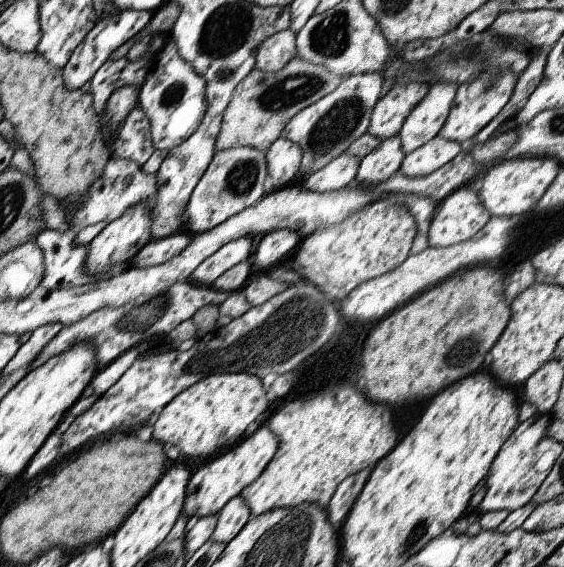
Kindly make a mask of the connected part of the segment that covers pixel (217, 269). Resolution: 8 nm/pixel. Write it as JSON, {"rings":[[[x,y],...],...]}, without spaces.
{"rings":[[[247,236],[228,241],[206,260],[203,260],[189,280],[195,284],[211,287],[214,281],[229,268],[249,258],[252,252],[252,241],[253,239]]]}

